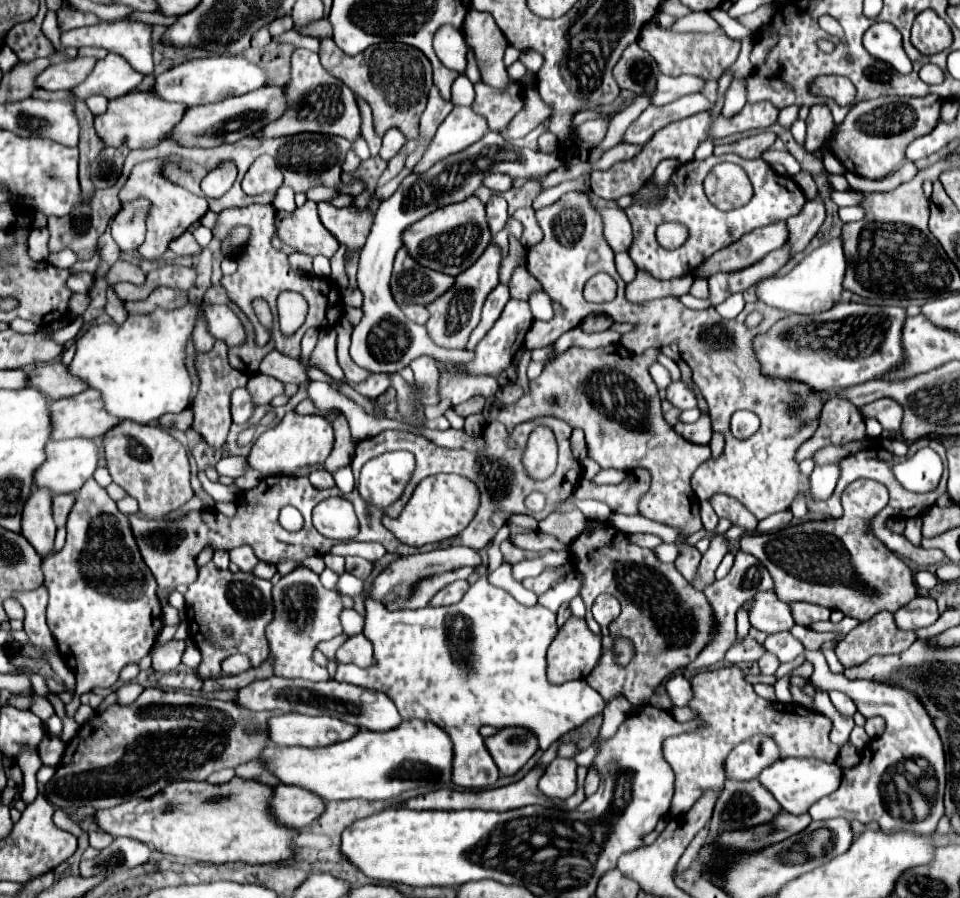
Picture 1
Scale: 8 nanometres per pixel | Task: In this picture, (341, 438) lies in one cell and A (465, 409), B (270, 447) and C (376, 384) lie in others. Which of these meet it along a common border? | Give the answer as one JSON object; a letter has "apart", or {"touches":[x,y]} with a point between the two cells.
{"A":"apart","B":{"touches":[334,440]},"C":"apart"}

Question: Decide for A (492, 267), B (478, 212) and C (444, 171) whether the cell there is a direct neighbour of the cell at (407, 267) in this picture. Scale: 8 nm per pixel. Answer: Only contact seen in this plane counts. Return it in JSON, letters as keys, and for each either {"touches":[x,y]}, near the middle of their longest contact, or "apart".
{"A":{"touches":[441,293]},"B":{"touches":[425,266]},"C":{"touches":[391,275]}}

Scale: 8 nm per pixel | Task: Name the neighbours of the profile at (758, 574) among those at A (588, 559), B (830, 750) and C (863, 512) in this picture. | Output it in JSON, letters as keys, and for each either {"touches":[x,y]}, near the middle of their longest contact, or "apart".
{"A":{"touches":[709,641]},"B":{"touches":[710,668]},"C":{"touches":[760,563]}}

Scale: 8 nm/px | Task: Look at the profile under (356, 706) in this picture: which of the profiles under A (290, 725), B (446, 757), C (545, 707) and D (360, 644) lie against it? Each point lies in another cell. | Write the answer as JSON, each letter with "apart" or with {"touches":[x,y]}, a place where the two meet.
{"A":{"touches":[324,715]},"B":{"touches":[382,731]},"C":{"touches":[374,689]},"D":"apart"}

